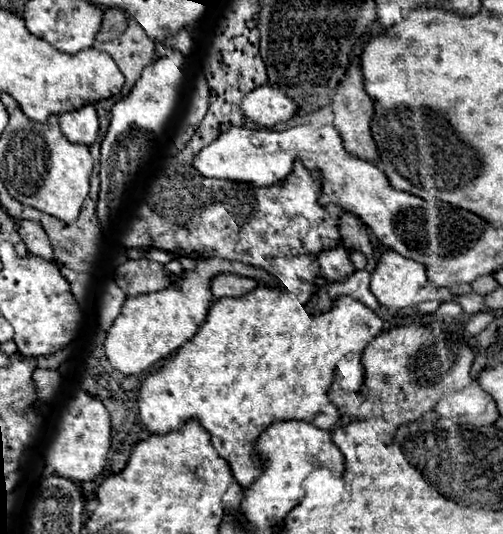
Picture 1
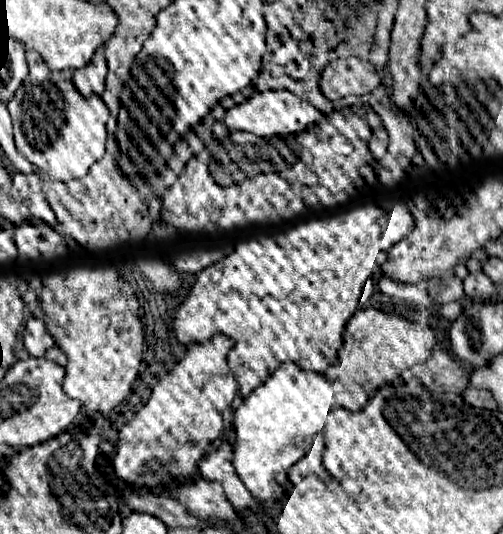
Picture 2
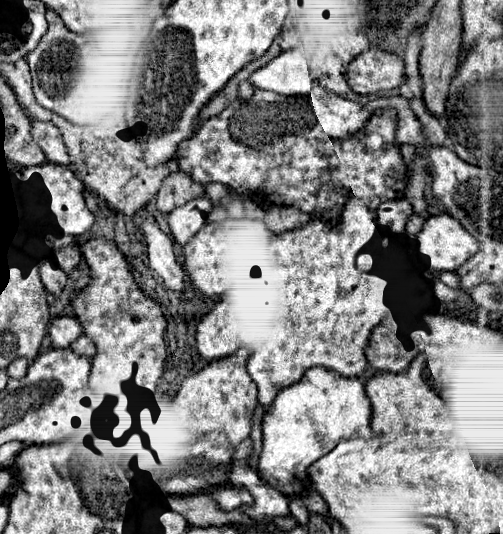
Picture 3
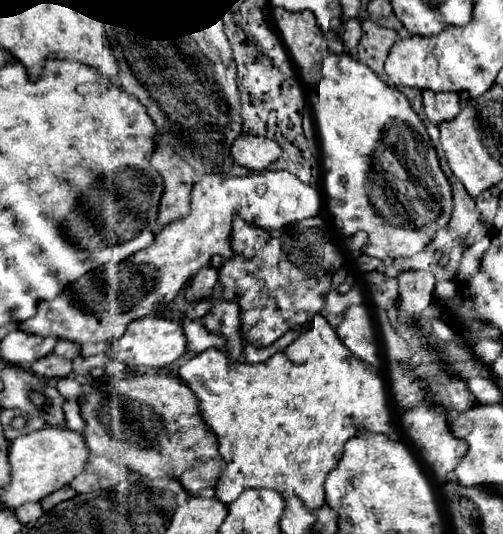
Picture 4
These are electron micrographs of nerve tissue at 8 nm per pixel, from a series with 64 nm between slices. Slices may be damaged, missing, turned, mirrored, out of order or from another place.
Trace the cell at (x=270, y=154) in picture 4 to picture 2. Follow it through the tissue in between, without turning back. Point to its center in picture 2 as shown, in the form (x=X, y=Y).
(x=341, y=78)

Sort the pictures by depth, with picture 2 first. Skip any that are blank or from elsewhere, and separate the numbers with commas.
2, 3, 1, 4

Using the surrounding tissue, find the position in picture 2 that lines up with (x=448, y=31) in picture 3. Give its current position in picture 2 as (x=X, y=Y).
(x=412, y=29)

